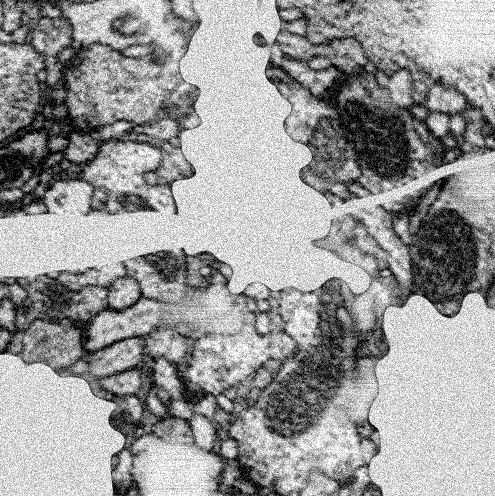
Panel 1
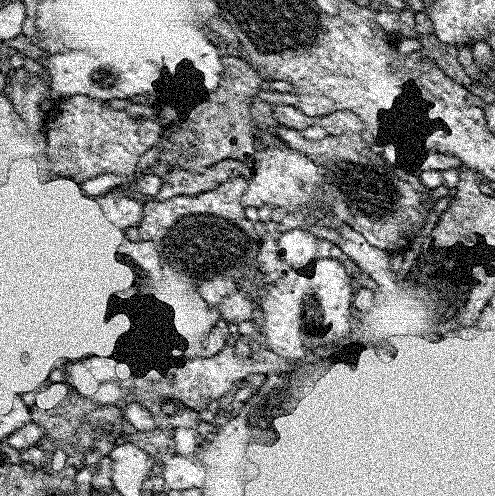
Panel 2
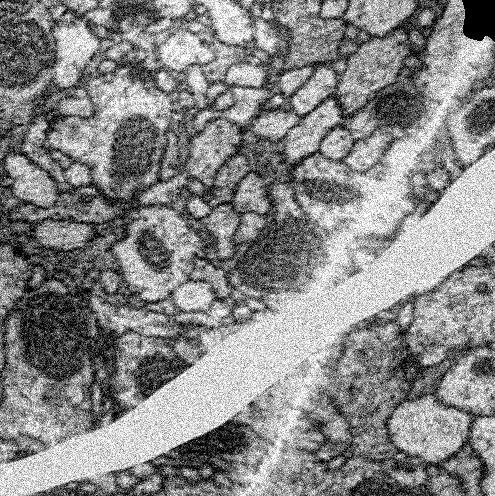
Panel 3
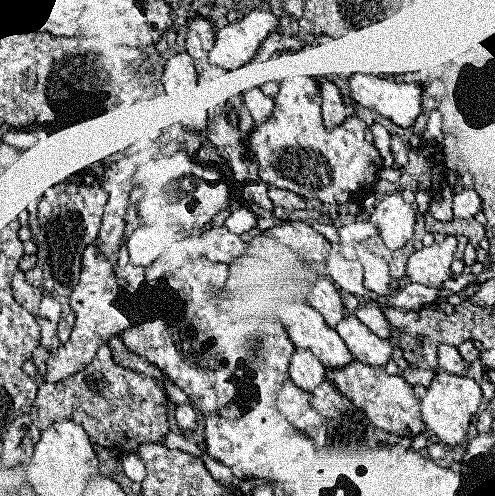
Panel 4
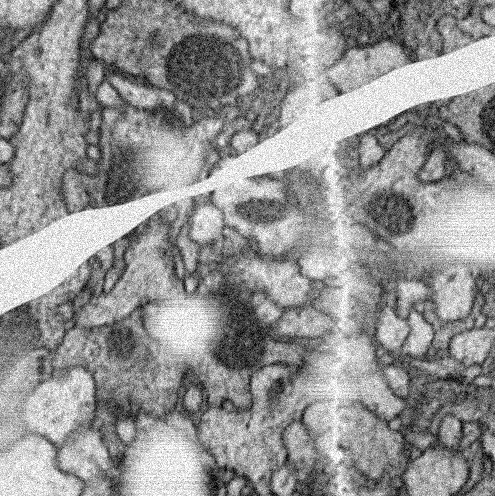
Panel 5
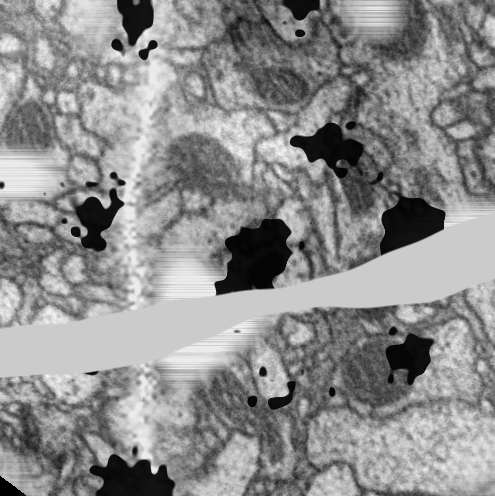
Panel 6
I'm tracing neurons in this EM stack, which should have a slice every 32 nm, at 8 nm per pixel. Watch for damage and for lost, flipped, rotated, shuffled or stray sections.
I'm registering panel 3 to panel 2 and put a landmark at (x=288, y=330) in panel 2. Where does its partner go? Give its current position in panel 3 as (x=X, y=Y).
(x=164, y=226)

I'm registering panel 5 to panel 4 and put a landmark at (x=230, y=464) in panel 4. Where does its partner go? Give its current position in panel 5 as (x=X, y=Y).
(x=217, y=452)

